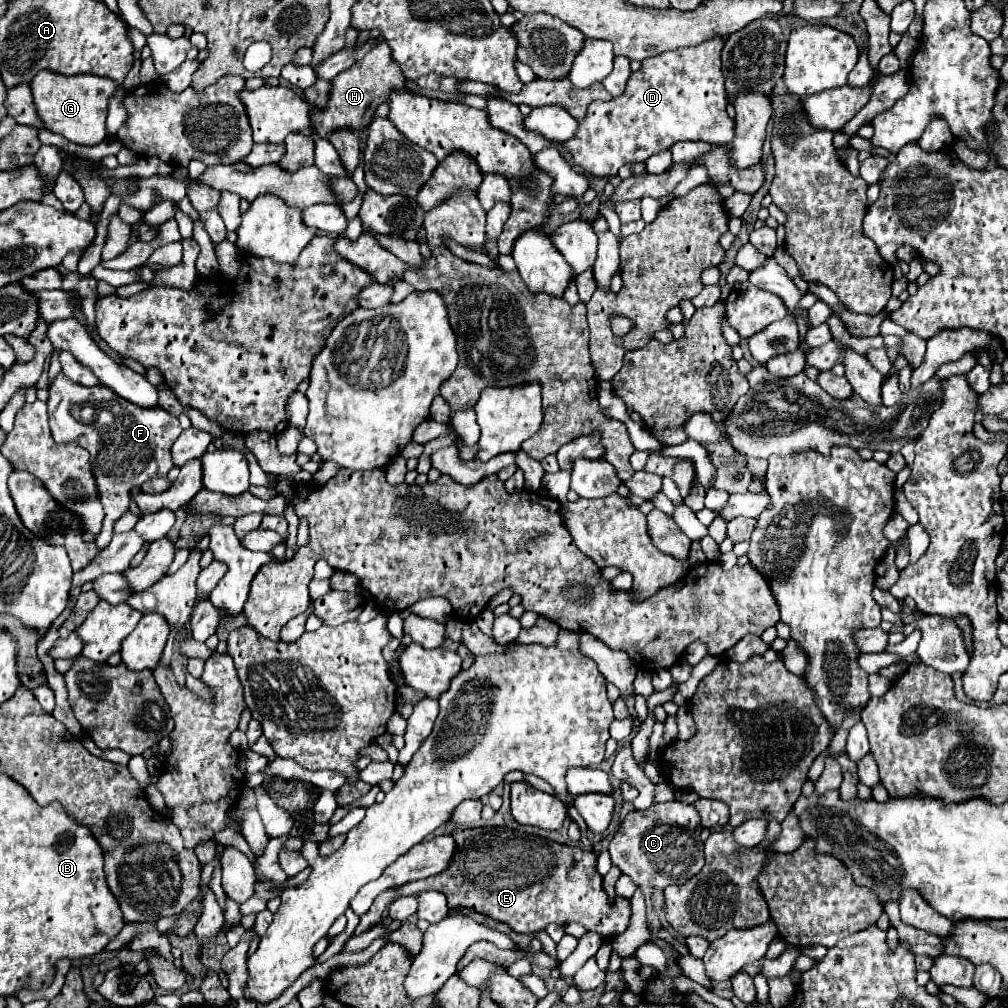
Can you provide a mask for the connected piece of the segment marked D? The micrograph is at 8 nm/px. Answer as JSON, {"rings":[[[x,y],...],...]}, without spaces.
{"rings":[[[715,36],[697,46],[669,50],[659,56],[645,58],[641,62],[641,70],[631,72],[623,96],[611,98],[609,102],[591,104],[585,120],[579,122],[577,140],[571,138],[565,142],[567,150],[571,150],[571,154],[575,156],[575,162],[599,178],[611,178],[617,176],[617,170],[623,164],[645,162],[655,152],[671,148],[679,140],[703,140],[713,146],[731,144],[731,140],[735,138],[735,120],[725,112],[727,92],[721,66],[723,44],[723,38]]]}

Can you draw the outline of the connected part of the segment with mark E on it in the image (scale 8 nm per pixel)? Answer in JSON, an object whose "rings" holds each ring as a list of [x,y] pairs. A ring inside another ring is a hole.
{"rings":[[[507,826],[457,828],[451,836],[455,840],[451,864],[431,878],[409,882],[379,894],[373,906],[361,916],[355,936],[381,924],[383,912],[395,898],[425,890],[443,892],[449,908],[453,910],[467,908],[479,912],[507,924],[519,934],[531,934],[551,922],[561,926],[579,922],[607,942],[611,936],[627,930],[631,920],[631,904],[623,896],[615,896],[613,902],[609,900],[603,888],[603,876],[595,868],[595,852],[585,852],[577,844],[559,844]]]}

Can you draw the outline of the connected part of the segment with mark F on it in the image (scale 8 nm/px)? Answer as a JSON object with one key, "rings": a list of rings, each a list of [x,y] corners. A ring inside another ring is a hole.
{"rings":[[[59,374],[55,378],[55,382],[49,386],[49,426],[51,426],[51,434],[55,438],[57,444],[79,444],[81,448],[85,448],[91,454],[91,472],[95,476],[95,484],[99,490],[99,502],[103,504],[105,510],[105,520],[103,520],[103,528],[97,534],[95,544],[99,544],[99,548],[105,548],[111,538],[113,538],[113,526],[115,522],[129,510],[129,494],[139,488],[143,482],[147,482],[153,476],[165,476],[171,468],[171,444],[177,440],[177,436],[181,434],[181,426],[179,426],[179,418],[169,414],[167,410],[163,410],[161,406],[155,408],[139,408],[119,396],[115,396],[109,388],[103,386],[81,386],[81,384],[71,384],[71,380],[67,380],[63,374]]]}

